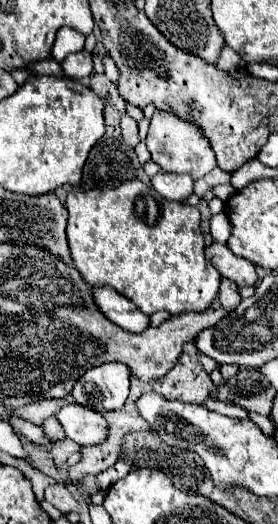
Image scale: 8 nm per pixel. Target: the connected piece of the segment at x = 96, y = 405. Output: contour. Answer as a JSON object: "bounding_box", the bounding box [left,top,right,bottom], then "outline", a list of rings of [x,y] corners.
{"bounding_box":[72,362,130,412],"outline":[[[118,362],[100,364],[90,368],[82,378],[76,380],[72,396],[78,404],[96,412],[108,412],[122,408],[128,398],[130,368]]]}

